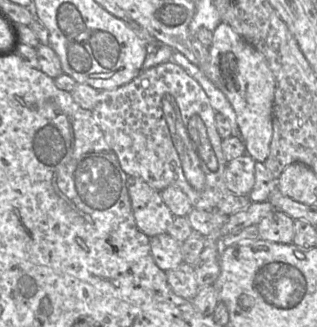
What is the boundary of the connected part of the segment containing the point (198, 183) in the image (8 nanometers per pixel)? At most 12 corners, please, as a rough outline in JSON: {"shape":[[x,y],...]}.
{"shape":[[167,61],[91,112],[121,168],[199,210],[231,193],[216,111]]}

